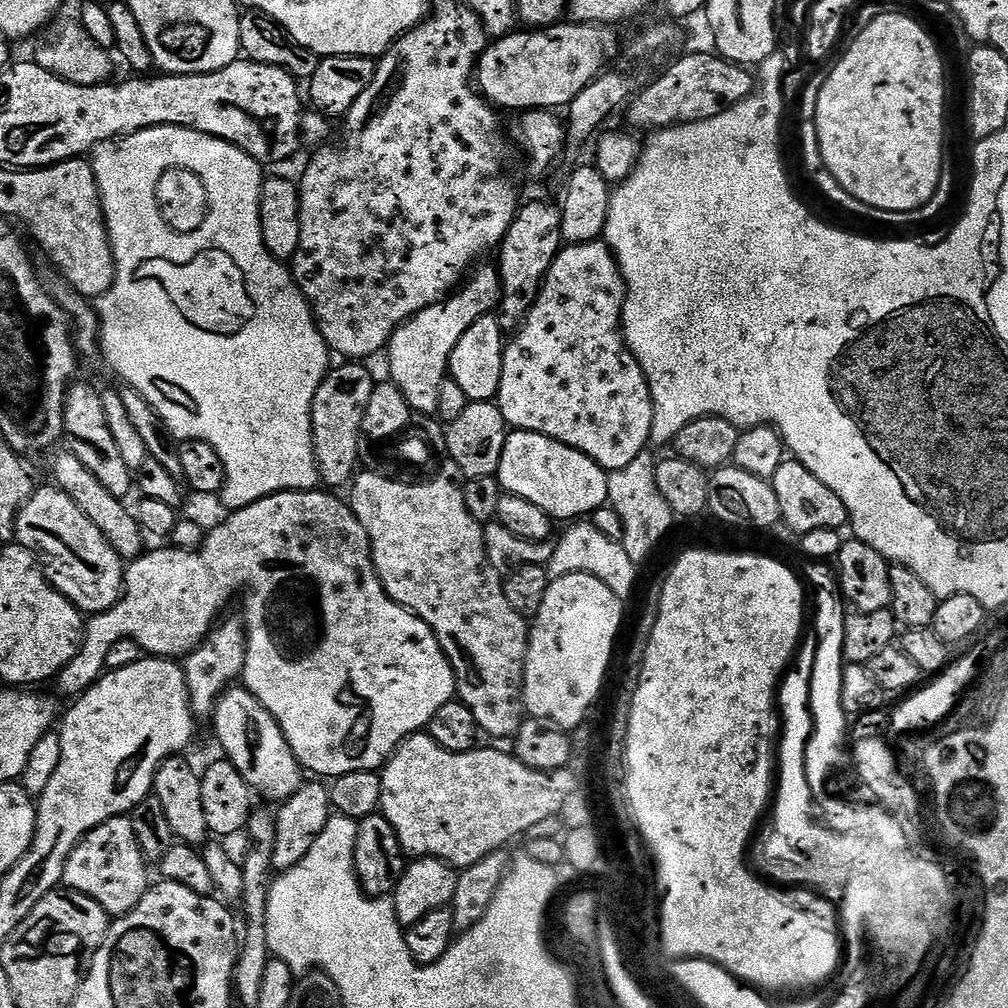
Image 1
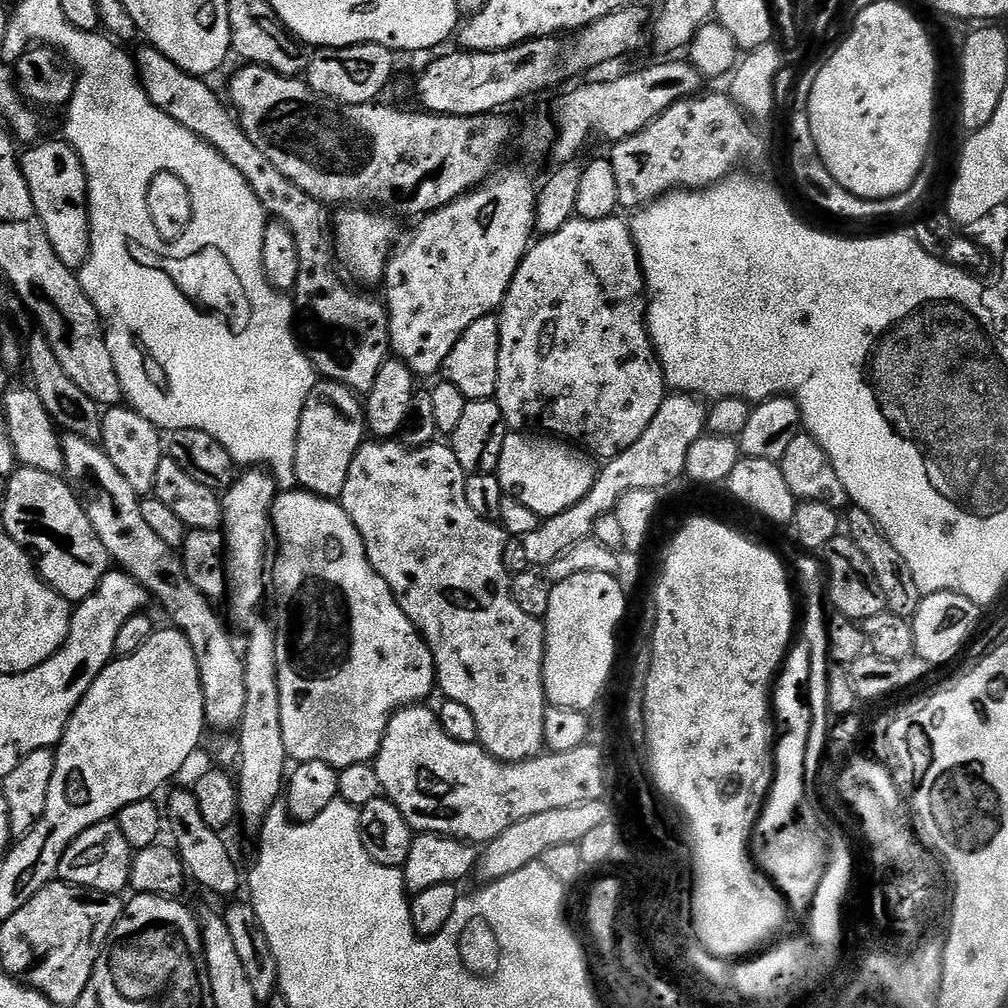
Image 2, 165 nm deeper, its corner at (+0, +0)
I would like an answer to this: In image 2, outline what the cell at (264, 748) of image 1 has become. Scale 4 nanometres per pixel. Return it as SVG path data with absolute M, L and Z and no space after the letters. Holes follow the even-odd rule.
M71 434L65 435L60 441L62 454L64 455L63 475L70 481L73 489L78 493L81 504L84 505L84 513L90 518L98 538L102 538L102 546L106 546L111 563L119 571L129 572L143 588L148 591L153 601L164 607L164 612L169 616L171 627L177 628L180 633L190 642L190 650L194 650L194 658L198 662L198 674L200 685L204 695L204 718L209 725L216 728L235 729L239 725L243 714L243 706L246 701L246 678L244 677L244 657L241 649L236 649L224 620L215 612L213 601L207 600L186 578L186 570L183 562L180 561L177 549L166 546L150 525L142 518L140 509L141 497L134 494L133 488L122 478L122 473L114 467L114 462L105 454L99 443L86 440L81 436Z

